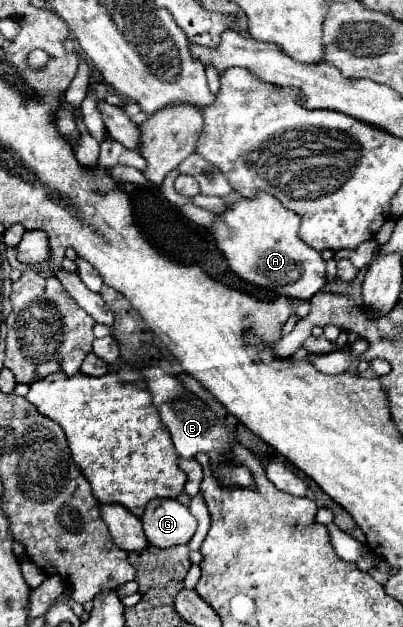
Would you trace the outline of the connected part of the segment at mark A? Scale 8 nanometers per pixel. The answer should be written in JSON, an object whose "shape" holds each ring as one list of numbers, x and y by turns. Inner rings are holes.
{"shape":[[258,194,258,198,238,200,226,214,218,216,212,226,218,248,226,256,230,268,246,282,286,294,298,300,310,300,326,284,326,262,320,252,306,246,300,236,300,218,296,212,284,208,278,198]]}

